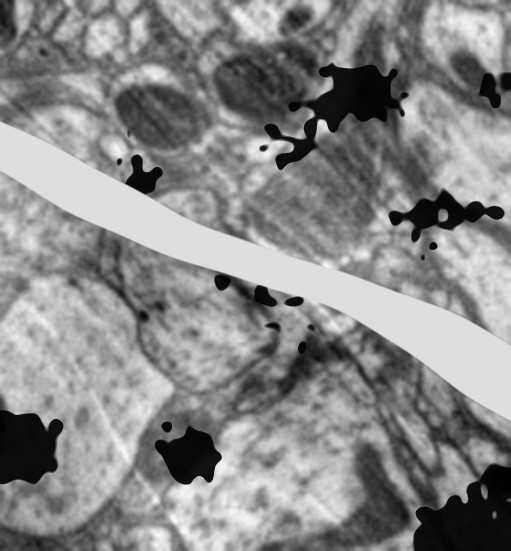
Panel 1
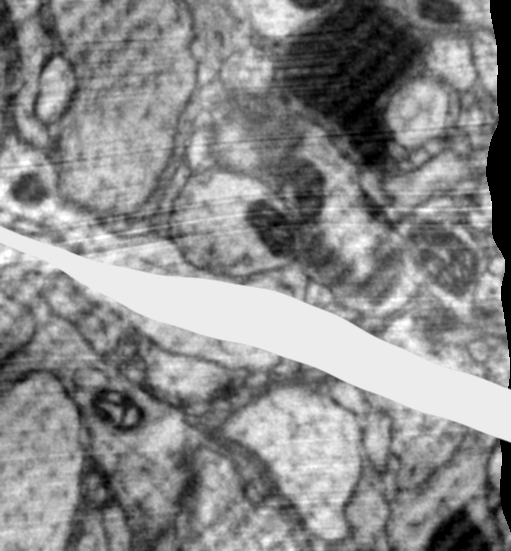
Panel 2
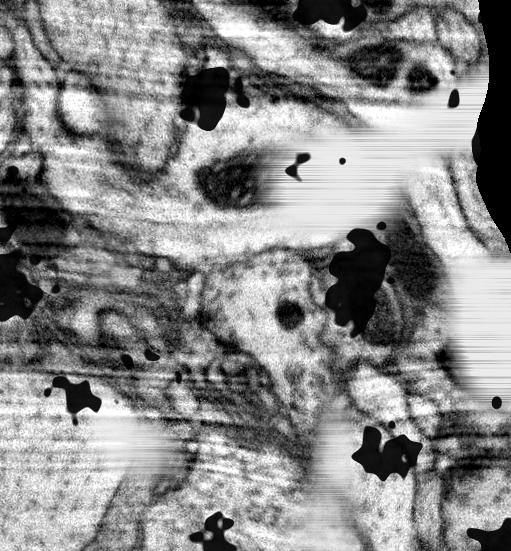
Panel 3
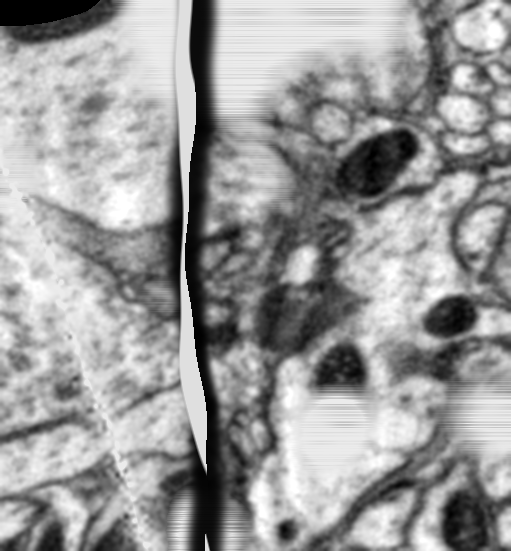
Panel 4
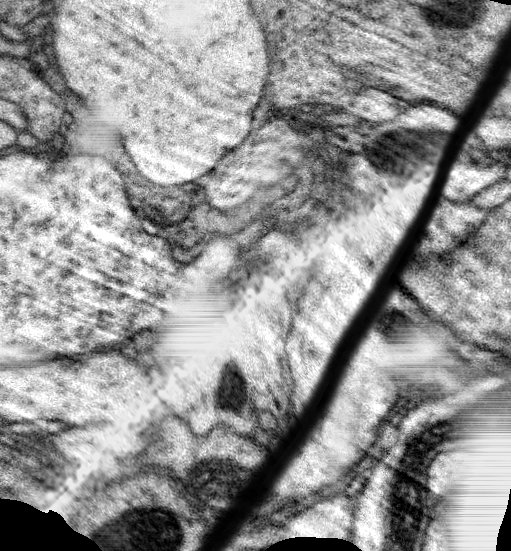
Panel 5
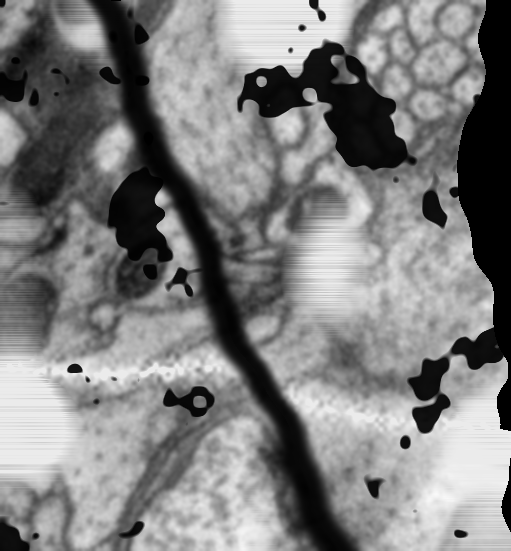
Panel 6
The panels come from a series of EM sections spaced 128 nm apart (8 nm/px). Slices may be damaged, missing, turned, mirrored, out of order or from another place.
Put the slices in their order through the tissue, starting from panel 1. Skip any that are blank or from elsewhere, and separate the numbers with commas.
1, 4, 5, 3, 6, 2

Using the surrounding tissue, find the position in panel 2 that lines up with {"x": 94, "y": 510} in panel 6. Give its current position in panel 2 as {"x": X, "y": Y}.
{"x": 336, "y": 513}

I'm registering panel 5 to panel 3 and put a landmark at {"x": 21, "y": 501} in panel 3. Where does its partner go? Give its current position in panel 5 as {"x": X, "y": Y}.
{"x": 147, "y": 62}

